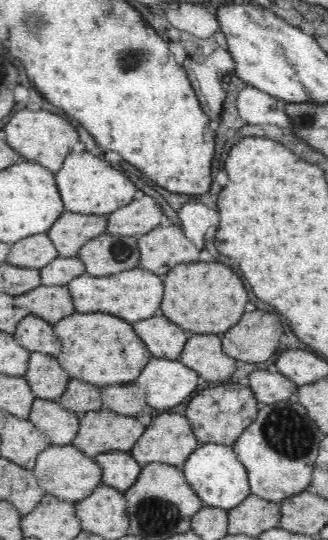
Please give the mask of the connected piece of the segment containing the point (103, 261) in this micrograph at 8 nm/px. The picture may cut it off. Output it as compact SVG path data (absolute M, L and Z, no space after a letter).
M104 233L87 241L78 250L84 272L92 276L110 276L138 268L138 238Z

